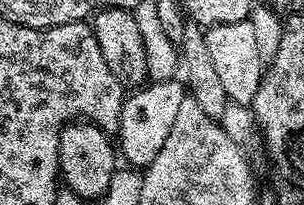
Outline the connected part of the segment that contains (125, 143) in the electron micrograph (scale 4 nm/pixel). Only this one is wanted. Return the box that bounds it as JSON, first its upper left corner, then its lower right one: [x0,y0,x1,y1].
[117,79,185,170]

